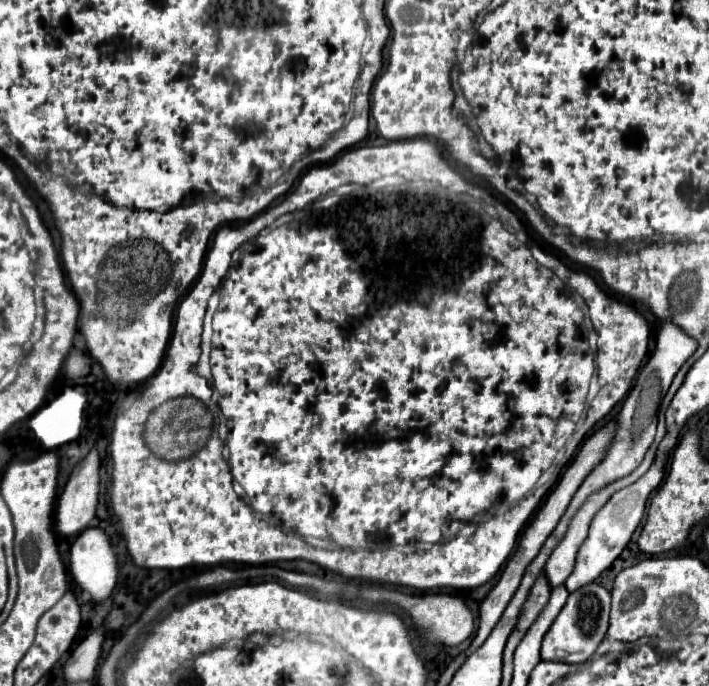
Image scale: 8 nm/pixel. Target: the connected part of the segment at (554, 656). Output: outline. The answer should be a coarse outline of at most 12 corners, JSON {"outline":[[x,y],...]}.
{"outline":[[572,592],[542,660],[586,662],[606,636],[610,592]]}

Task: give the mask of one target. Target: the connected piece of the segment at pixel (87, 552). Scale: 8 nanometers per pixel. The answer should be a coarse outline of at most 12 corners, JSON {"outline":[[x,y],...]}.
{"outline":[[102,528],[70,548],[70,576],[92,602],[112,594],[118,562]]}

